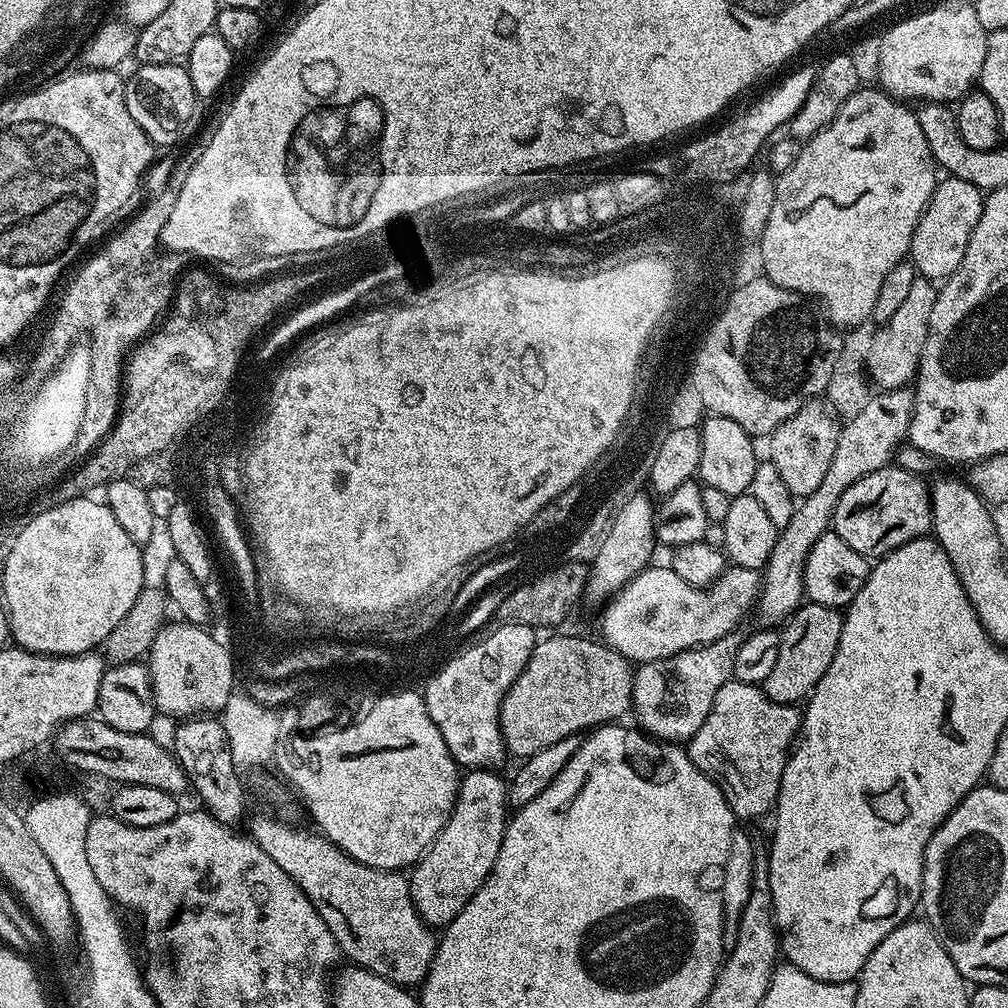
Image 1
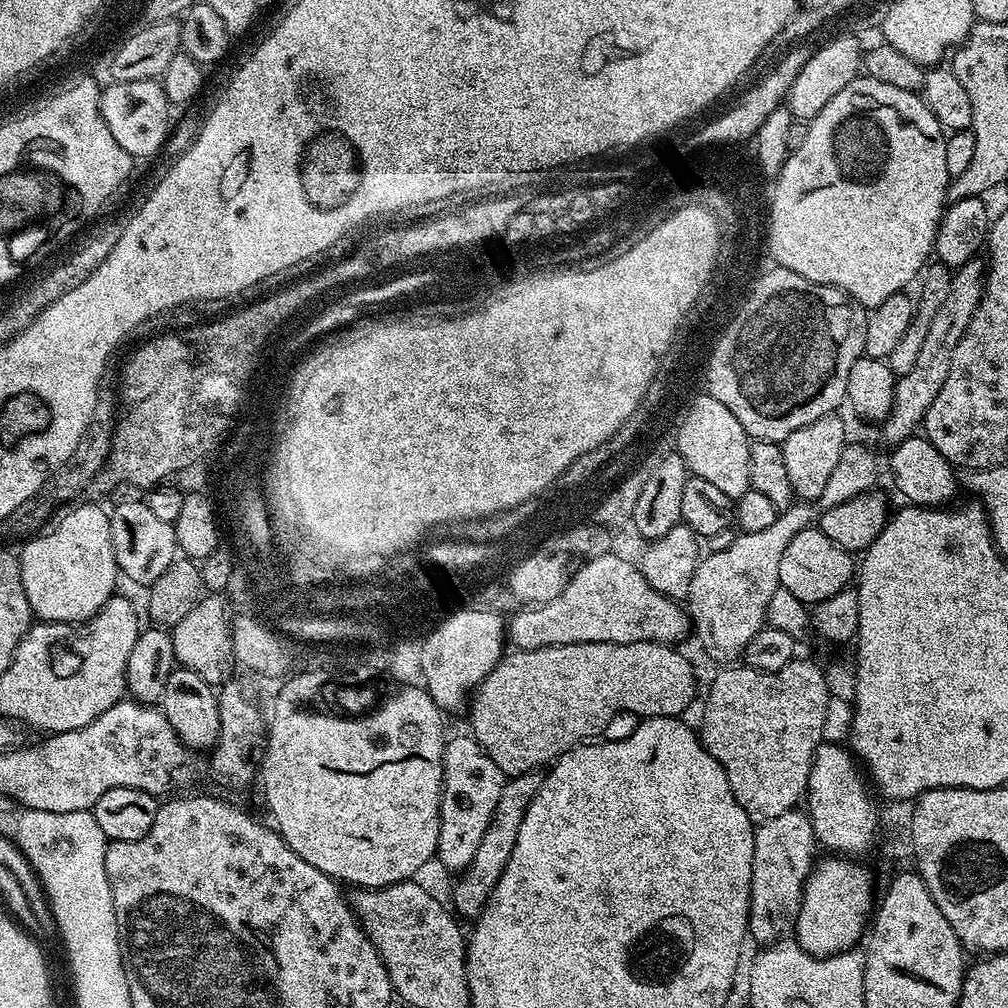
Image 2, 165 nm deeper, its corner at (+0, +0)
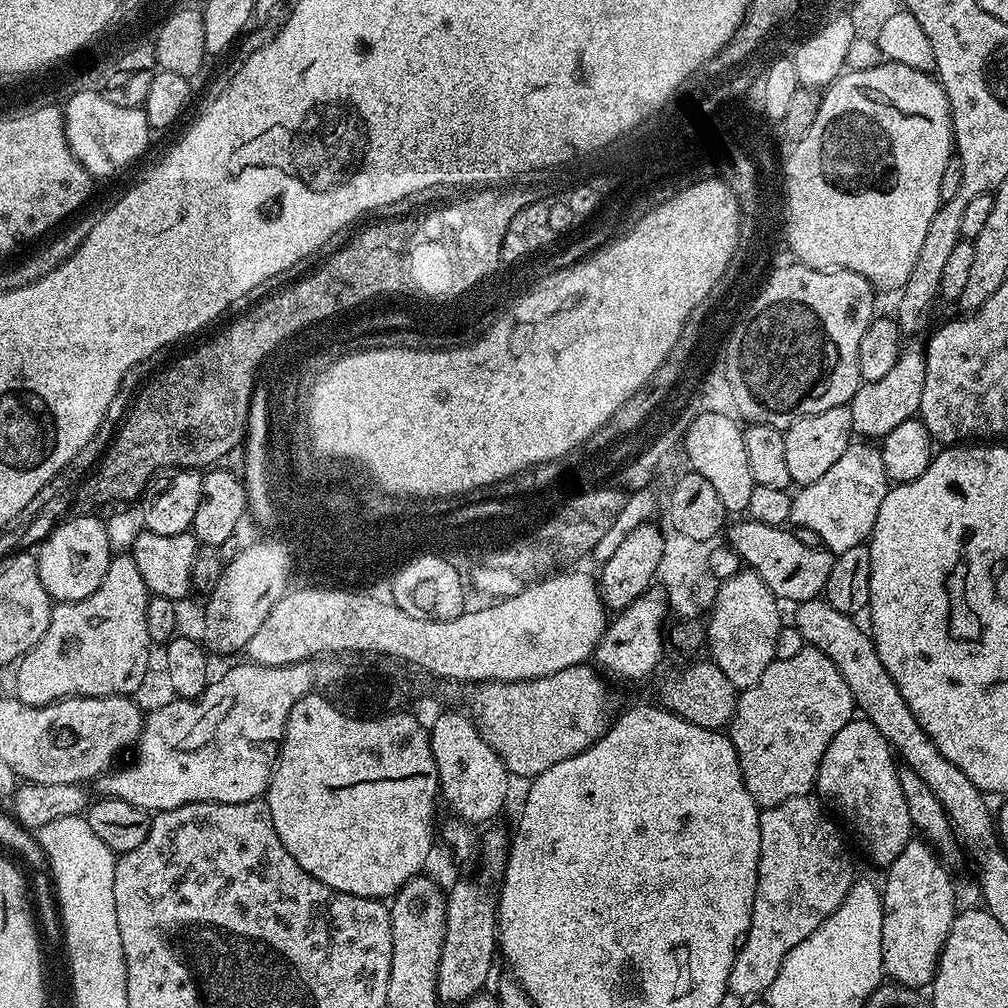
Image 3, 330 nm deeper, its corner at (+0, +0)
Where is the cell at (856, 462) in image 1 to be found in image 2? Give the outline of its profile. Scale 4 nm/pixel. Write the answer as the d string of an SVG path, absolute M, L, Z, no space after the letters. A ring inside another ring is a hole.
M977 258L966 262L961 268L952 273L950 291L942 306L930 318L930 328L926 330L926 338L914 361L910 374L899 377L896 381L896 389L893 392L892 410L882 421L884 436L889 440L889 445L895 446L910 438L923 425L924 415L930 410L934 398L938 398L938 390L946 383L946 374L950 374L950 362L954 358L954 350L958 342L964 337L972 316L980 305L980 299L984 296L984 277L986 264L983 259Z

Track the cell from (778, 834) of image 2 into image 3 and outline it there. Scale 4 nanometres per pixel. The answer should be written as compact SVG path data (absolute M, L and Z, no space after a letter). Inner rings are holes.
M809 794L790 798L760 813L758 886L750 930L744 935L744 944L730 970L728 991L733 997L767 993L770 982L778 978L786 954L798 942L810 938L842 906L842 898L846 898L852 881L857 879L852 856L823 806L815 795Z

